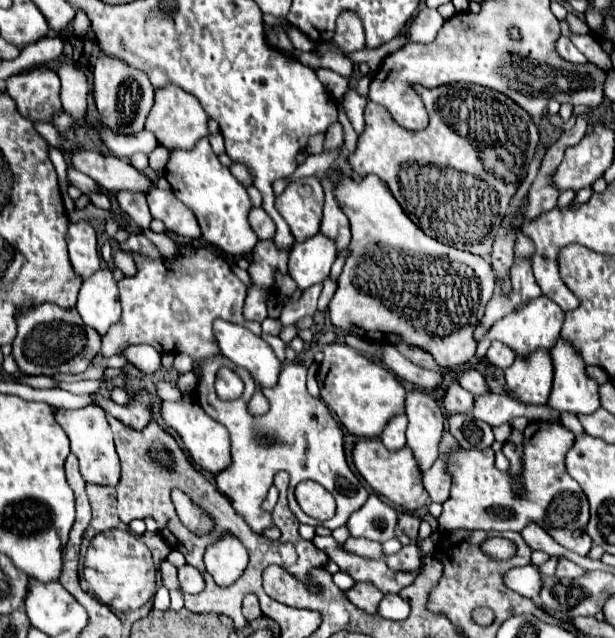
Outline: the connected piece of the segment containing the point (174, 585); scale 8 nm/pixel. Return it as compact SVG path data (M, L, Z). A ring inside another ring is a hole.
M161 561L161 581L163 581L163 587L167 587L169 591L179 591L183 598L191 595L181 591L179 579L177 579L177 567L171 565L169 561Z

